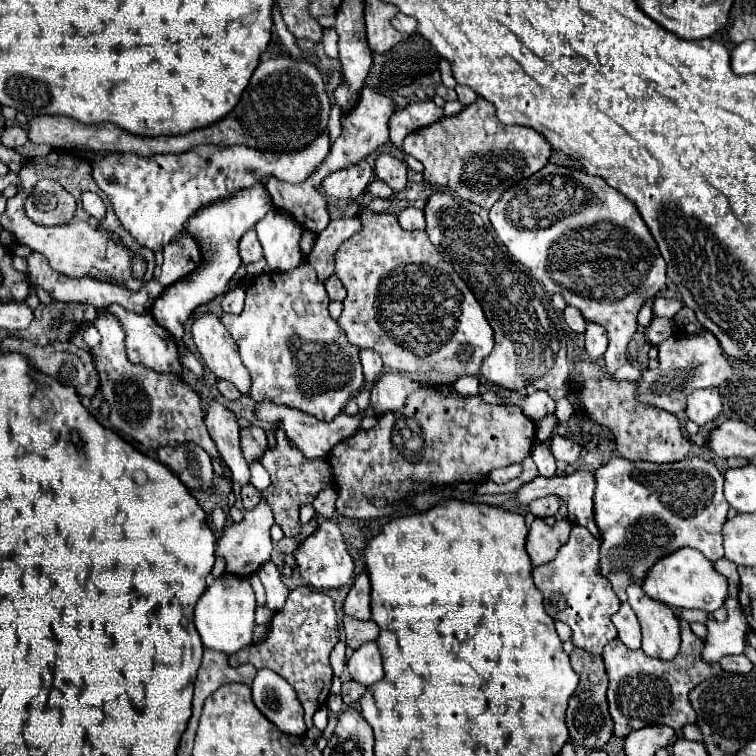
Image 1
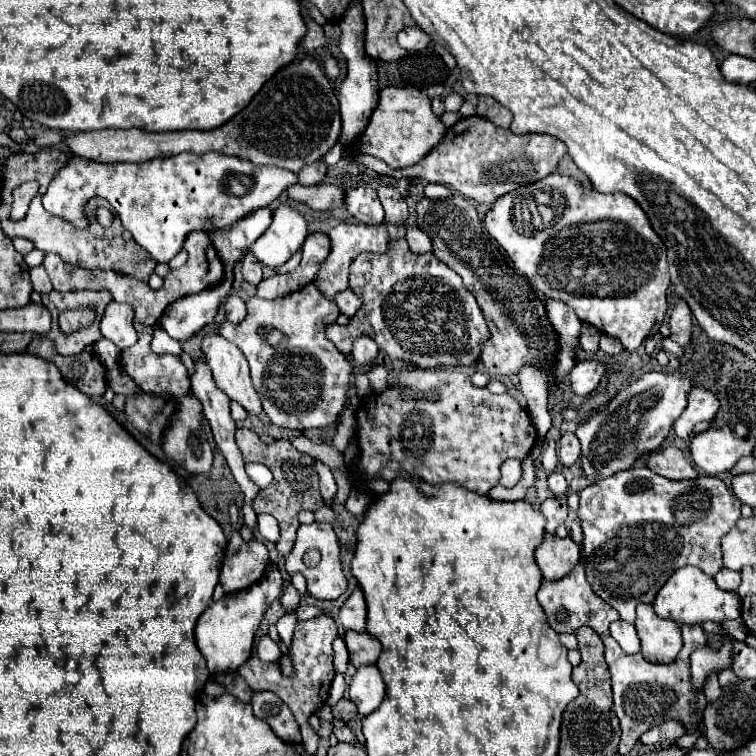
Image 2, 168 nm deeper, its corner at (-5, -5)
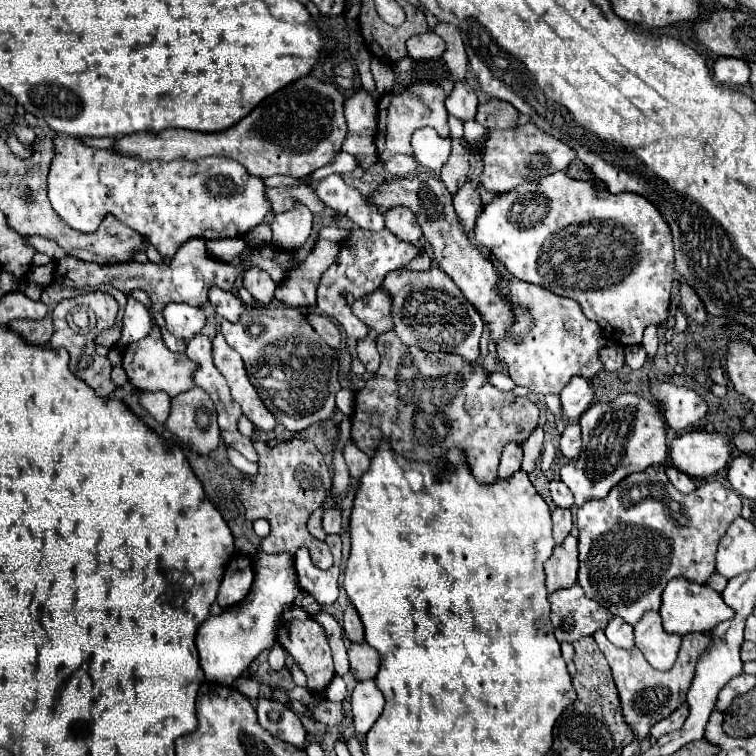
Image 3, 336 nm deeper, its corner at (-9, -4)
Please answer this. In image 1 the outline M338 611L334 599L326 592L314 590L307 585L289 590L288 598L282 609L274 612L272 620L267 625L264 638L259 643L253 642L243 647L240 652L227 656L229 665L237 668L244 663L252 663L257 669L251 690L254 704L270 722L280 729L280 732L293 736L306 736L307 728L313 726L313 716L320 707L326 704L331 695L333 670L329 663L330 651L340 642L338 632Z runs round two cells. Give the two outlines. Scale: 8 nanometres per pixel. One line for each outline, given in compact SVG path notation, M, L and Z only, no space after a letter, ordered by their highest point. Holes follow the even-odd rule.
M307 585L289 590L288 598L282 609L274 612L267 625L264 638L243 647L240 652L227 656L229 665L237 668L244 663L252 663L254 668L271 669L288 681L296 690L298 700L304 710L307 728L313 726L313 716L326 704L331 695L333 670L329 663L330 651L340 642L338 632L338 611L334 599L326 592L314 590Z
M258 669L251 685L254 704L280 732L306 736L304 710L296 690L288 681L271 671Z

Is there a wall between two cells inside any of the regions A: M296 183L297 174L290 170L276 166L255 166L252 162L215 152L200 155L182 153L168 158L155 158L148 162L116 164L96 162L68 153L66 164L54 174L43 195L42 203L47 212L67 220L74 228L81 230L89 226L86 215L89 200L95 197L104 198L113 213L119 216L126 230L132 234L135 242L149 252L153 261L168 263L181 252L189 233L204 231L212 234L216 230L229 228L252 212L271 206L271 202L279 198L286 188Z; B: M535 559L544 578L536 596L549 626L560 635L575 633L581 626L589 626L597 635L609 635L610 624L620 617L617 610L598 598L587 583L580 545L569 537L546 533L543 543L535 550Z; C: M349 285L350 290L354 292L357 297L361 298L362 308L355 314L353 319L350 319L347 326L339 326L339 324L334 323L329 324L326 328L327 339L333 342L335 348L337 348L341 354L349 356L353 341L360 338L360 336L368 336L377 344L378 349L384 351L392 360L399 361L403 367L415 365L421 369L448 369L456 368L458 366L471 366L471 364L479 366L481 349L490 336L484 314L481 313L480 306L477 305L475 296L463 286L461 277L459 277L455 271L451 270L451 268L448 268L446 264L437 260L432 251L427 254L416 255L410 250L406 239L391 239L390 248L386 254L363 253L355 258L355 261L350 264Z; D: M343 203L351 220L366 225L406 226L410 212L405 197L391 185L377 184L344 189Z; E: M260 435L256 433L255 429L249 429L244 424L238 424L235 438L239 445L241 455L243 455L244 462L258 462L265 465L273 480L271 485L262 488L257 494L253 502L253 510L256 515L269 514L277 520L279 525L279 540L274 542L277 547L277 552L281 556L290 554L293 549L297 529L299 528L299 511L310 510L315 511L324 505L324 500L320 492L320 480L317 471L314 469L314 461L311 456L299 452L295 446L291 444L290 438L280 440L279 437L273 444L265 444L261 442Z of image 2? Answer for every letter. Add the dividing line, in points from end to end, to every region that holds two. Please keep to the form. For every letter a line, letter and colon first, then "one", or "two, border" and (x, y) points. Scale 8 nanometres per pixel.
A: one
B: two, border (580, 561), (569, 573), (559, 579), (553, 581), (543, 579)
C: one
D: two, border (376, 188), (375, 191), (383, 210), (384, 222)
E: one

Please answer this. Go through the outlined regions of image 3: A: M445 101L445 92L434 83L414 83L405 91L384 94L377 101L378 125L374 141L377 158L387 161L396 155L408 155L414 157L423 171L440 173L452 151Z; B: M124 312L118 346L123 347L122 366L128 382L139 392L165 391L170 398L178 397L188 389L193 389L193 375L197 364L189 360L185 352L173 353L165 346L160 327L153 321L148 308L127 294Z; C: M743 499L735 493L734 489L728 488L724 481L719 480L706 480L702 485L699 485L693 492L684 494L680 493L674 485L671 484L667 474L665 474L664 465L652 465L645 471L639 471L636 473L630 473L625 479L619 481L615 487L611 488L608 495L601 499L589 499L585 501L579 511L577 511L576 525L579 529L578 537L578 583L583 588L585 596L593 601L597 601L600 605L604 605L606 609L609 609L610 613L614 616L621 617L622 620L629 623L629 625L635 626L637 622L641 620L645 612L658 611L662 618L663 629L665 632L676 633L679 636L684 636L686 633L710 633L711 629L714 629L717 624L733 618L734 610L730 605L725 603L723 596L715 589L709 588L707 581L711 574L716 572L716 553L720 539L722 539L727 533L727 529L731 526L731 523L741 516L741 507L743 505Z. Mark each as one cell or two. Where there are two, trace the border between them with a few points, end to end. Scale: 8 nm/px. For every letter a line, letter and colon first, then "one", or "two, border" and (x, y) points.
A: two, border (448, 137), (441, 136), (431, 127), (419, 128), (411, 136), (410, 140), (414, 156)
B: two, border (153, 321), (149, 332), (145, 336), (123, 347)
C: two, border (705, 584), (695, 582), (684, 576), (673, 577), (662, 590), (658, 612)

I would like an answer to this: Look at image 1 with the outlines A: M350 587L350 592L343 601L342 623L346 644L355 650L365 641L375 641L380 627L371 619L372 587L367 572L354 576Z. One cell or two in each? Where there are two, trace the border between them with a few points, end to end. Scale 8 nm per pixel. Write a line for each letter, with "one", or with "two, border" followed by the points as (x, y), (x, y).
A: two, border (343, 614), (354, 616), (357, 619), (370, 618)

